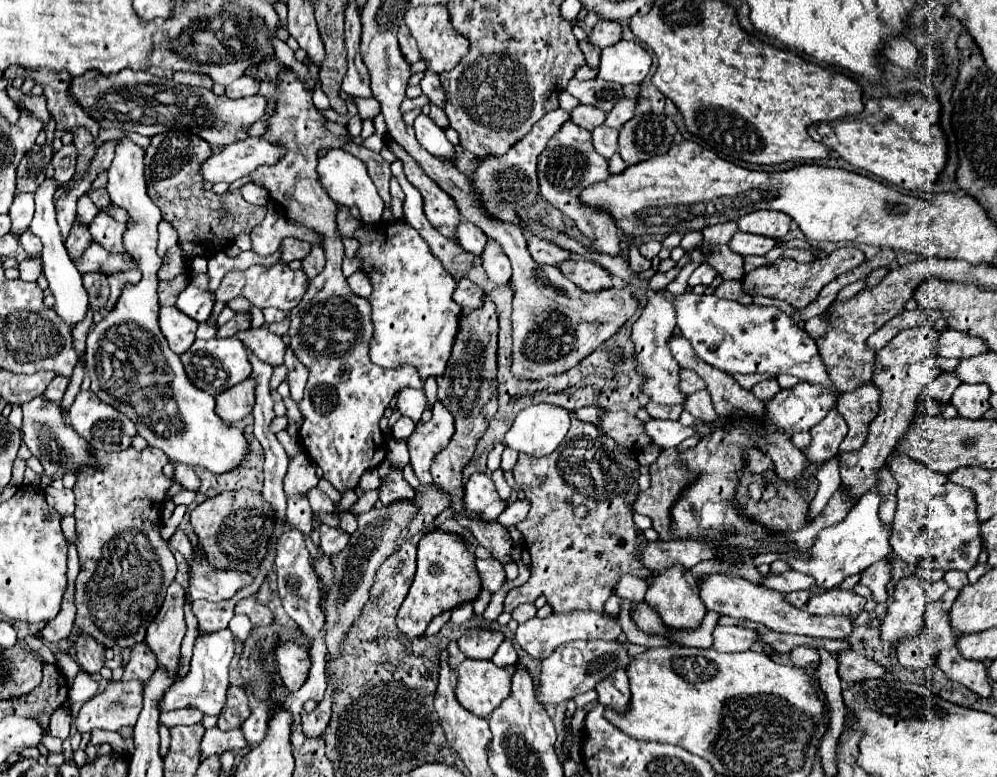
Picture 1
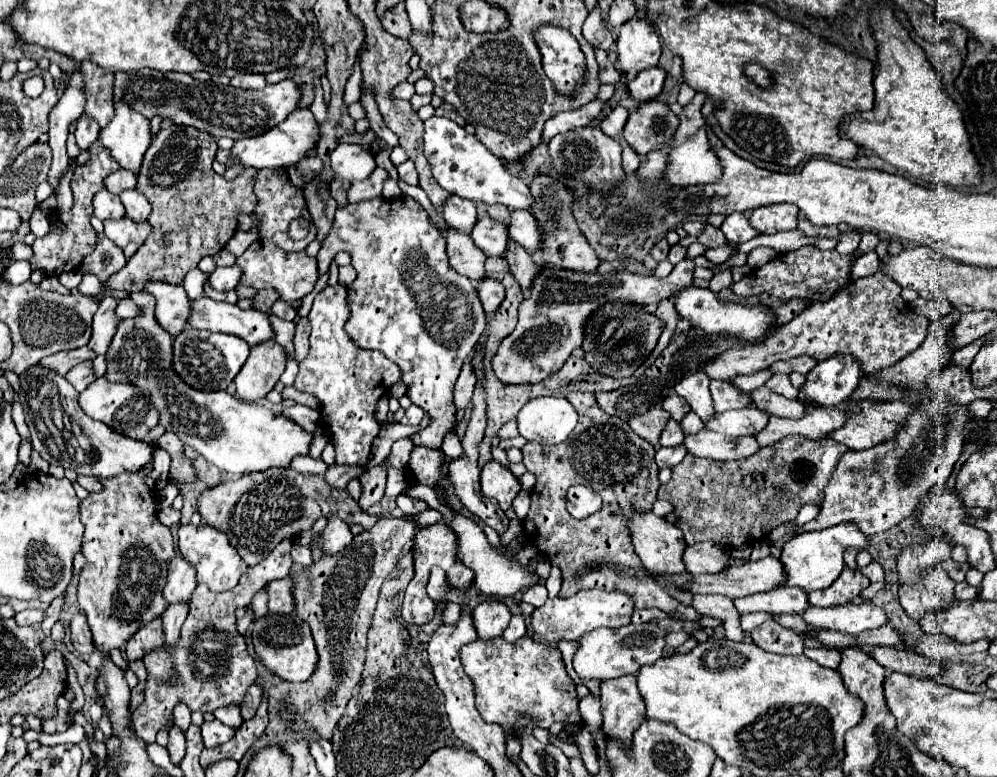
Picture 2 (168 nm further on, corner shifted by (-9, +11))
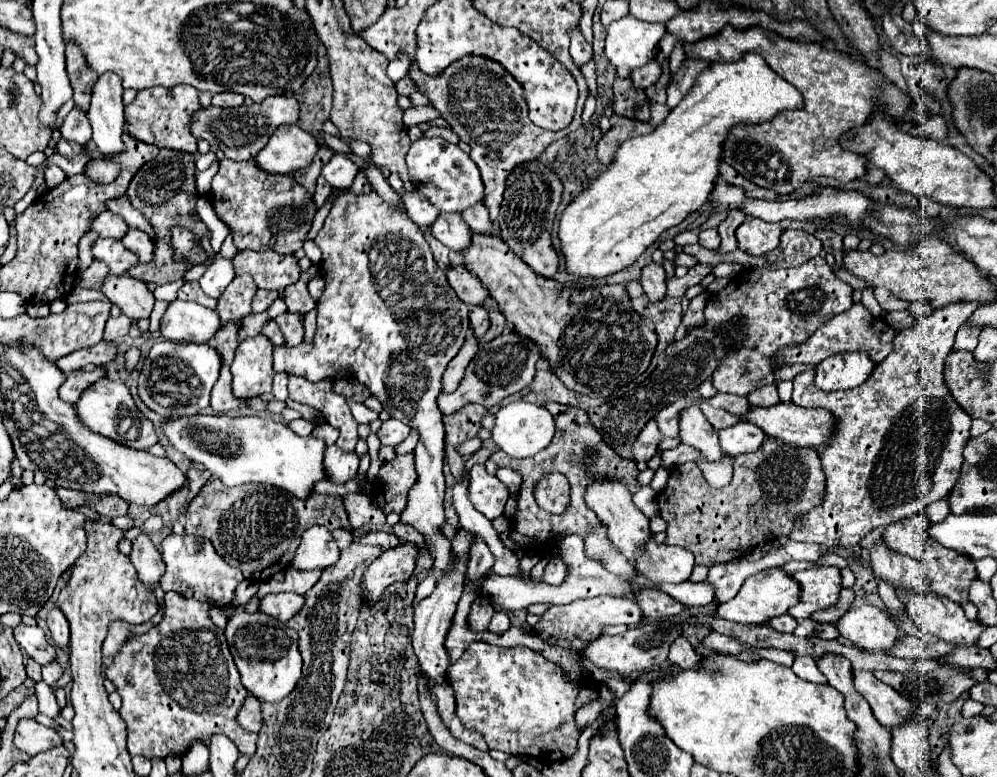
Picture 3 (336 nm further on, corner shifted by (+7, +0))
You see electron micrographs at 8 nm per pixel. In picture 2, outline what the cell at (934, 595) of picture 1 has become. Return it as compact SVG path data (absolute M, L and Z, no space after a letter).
M948 559L948 561L942 563L942 567L946 569L948 577L958 583L958 581L964 581L964 575L966 575L966 571L968 571L970 565L968 563L954 563L952 559Z

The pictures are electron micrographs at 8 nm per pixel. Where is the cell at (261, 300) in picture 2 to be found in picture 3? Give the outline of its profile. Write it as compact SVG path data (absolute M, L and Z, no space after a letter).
M258 290L256 296L254 296L254 300L252 300L252 312L266 312L276 298L278 298L278 292Z

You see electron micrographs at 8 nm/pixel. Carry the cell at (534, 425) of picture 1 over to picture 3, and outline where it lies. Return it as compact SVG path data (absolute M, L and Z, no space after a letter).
M518 400L518 402L510 402L508 406L502 406L494 414L494 418L496 422L492 428L492 440L496 442L500 450L504 450L512 458L534 456L536 452L544 450L554 436L554 418L544 406L536 406L536 404Z

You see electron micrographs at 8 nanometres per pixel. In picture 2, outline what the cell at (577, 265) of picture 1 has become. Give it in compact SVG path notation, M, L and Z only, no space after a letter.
M540 175L532 181L530 185L530 191L536 199L536 205L532 209L532 213L536 215L538 223L540 223L540 229L544 233L544 243L542 243L542 255L544 255L544 261L546 263L552 263L556 267L564 267L564 269L572 269L572 271L586 271L586 273L592 273L598 269L600 265L600 259L596 255L596 251L588 245L586 237L580 233L574 217L572 217L572 211L570 211L570 201L572 201L572 193L564 187L564 183L552 179L552 177L546 177L546 175Z

